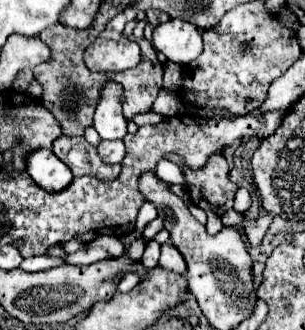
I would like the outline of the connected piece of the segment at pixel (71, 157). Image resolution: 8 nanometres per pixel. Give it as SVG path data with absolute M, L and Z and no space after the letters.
M57 137L53 141L53 153L73 171L75 177L91 175L101 181L113 181L121 165L107 165L97 155L97 149L87 143L85 137Z

